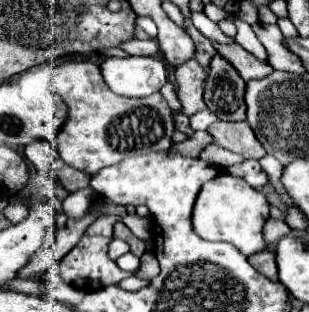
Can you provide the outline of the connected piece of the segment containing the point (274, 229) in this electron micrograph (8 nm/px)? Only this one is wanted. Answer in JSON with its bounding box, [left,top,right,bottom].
[263,220,291,244]

